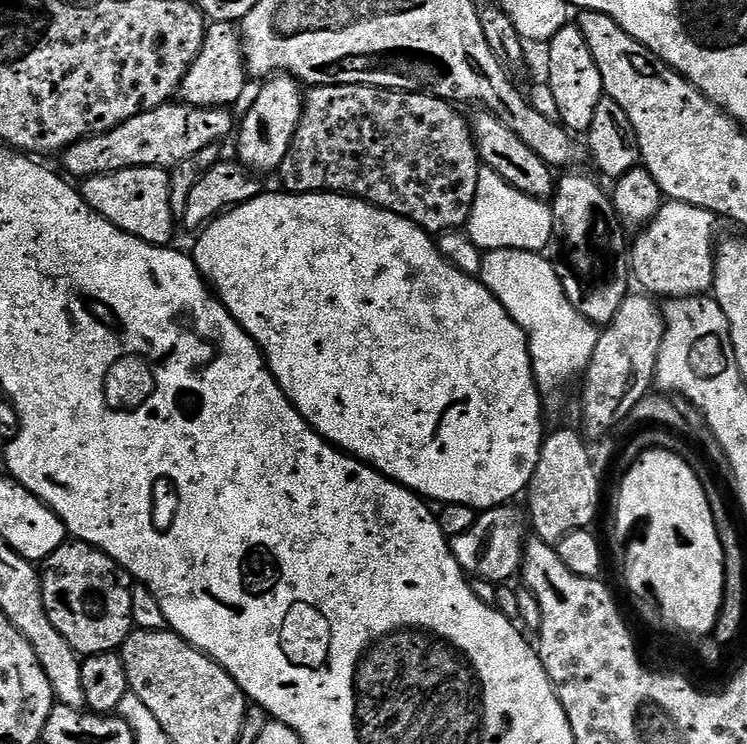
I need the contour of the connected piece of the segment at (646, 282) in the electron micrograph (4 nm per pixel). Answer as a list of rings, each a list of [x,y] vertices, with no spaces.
[[[668,200],[630,244],[630,276],[656,298],[703,296],[711,293],[716,269],[716,213],[681,200]]]

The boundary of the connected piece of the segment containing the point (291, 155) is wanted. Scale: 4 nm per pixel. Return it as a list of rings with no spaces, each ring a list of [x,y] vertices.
[[[317,84],[307,89],[304,97],[304,113],[298,122],[294,142],[281,162],[278,177],[283,191],[293,194],[301,192],[339,192],[345,196],[354,196],[377,208],[385,208],[394,214],[412,220],[429,234],[443,234],[465,227],[474,206],[474,194],[478,194],[478,174],[482,167],[480,151],[476,148],[476,139],[472,137],[469,117],[459,112],[455,103],[443,100],[441,96],[426,92],[403,92],[397,88],[375,88],[369,84]]]

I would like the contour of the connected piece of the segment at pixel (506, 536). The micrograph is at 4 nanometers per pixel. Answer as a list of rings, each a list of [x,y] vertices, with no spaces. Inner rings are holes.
[[[501,506],[481,511],[474,526],[466,534],[451,537],[452,553],[458,566],[469,577],[488,580],[497,586],[503,585],[512,575],[521,571],[524,562],[526,535],[526,516],[516,506]]]

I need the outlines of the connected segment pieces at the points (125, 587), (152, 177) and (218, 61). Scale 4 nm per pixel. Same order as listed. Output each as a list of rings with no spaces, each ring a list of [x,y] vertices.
[[[65,542],[43,561],[40,580],[50,622],[81,657],[116,652],[134,631],[134,581],[126,569],[102,549],[83,542]]]
[[[127,168],[107,172],[101,176],[89,176],[79,185],[84,201],[102,218],[106,218],[118,230],[138,238],[142,242],[168,246],[178,228],[178,218],[170,210],[170,176],[162,168]]]
[[[212,22],[207,25],[202,50],[182,78],[179,99],[195,108],[228,108],[244,96],[250,73],[244,58],[244,46],[237,25],[232,22]]]

